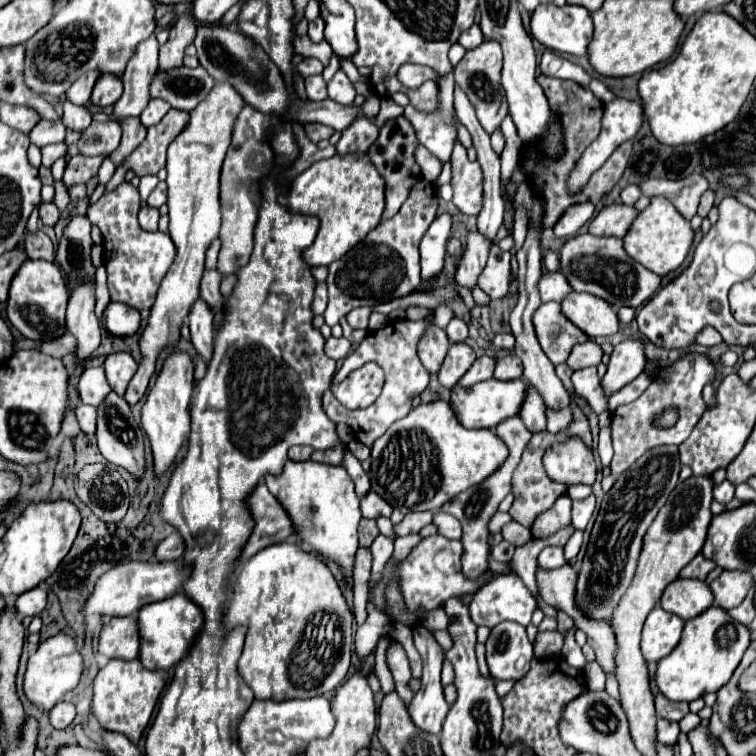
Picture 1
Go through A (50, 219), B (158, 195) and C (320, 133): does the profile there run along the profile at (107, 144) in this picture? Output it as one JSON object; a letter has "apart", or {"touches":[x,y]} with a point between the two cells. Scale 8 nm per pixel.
{"A":"apart","B":"apart","C":"apart"}

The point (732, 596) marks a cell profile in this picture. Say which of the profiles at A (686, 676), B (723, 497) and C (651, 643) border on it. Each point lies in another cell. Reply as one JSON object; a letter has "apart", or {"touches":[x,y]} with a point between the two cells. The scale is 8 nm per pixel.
{"A":{"touches":[720,607]},"B":"apart","C":"apart"}

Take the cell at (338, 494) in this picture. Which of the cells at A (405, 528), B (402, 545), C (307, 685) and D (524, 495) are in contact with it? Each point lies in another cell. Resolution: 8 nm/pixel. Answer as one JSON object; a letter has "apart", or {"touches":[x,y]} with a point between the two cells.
{"A":"apart","B":"apart","C":{"touches":[312,550]},"D":"apart"}

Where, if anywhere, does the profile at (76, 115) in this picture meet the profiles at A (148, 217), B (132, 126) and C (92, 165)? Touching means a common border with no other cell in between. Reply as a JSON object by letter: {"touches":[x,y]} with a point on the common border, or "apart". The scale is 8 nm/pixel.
{"A":"apart","B":"apart","C":"apart"}

